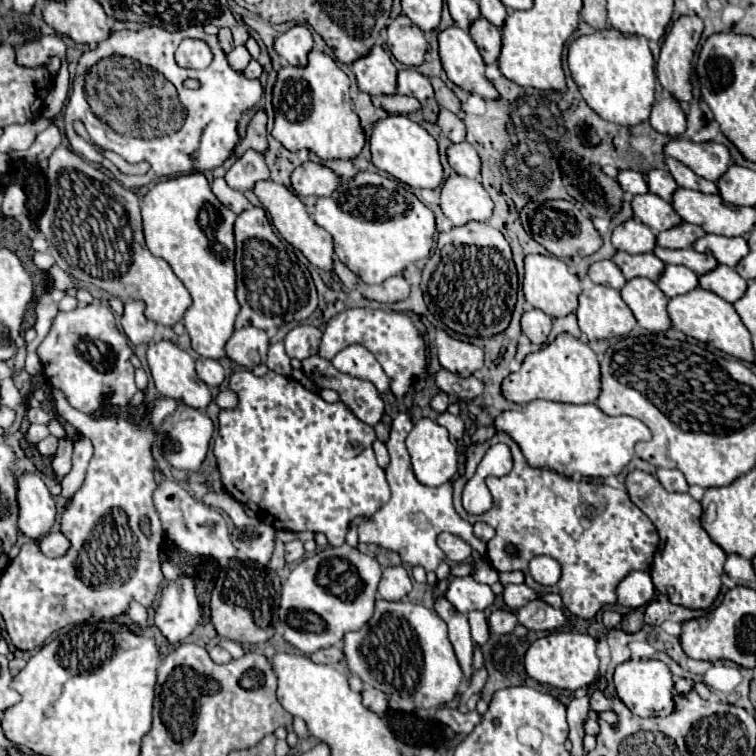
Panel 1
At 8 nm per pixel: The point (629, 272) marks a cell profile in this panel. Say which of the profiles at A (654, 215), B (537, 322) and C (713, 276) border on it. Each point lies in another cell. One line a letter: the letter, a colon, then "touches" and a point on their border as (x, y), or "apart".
A: apart
B: apart
C: apart

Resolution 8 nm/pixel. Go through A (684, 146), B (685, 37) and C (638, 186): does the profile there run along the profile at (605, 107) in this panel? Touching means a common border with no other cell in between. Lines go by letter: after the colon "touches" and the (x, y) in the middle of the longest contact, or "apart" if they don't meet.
A: apart
B: touches (655, 73)
C: apart

